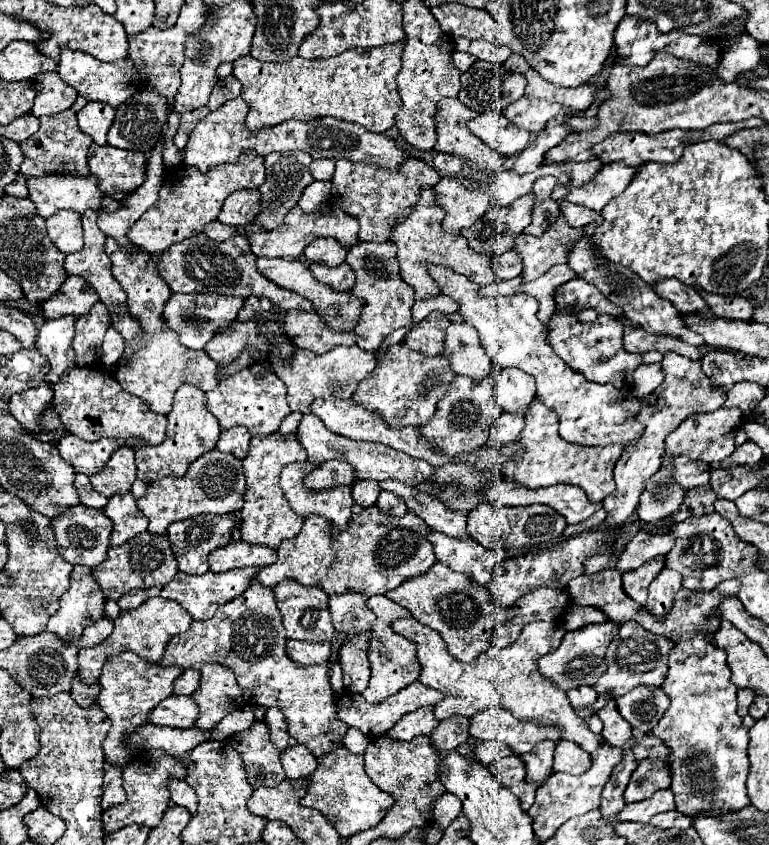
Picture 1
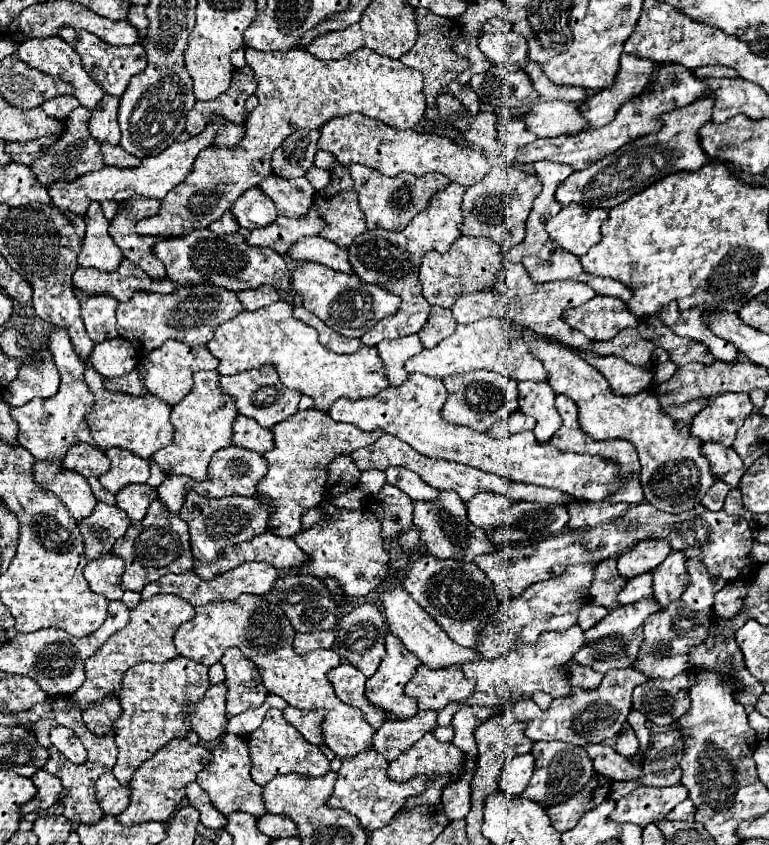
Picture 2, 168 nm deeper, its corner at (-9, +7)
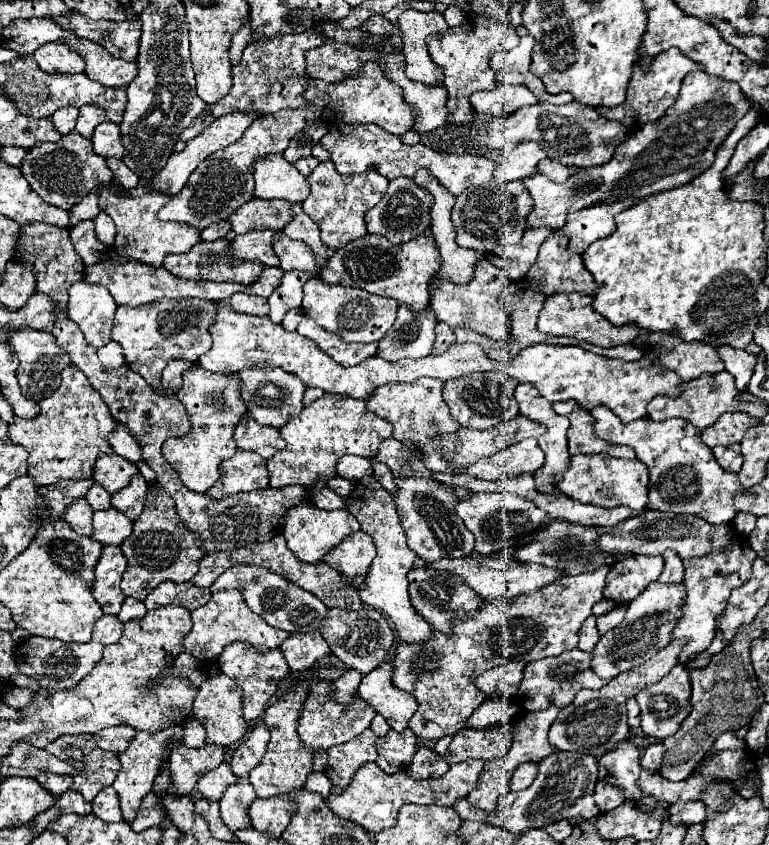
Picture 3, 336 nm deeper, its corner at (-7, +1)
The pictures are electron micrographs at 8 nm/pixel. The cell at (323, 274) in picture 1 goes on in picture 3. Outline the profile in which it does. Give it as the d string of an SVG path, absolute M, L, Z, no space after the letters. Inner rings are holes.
M282 233L278 235L278 239L274 239L274 251L280 257L282 271L304 271L318 275L326 265L320 257L314 255L314 251L306 243L294 241Z

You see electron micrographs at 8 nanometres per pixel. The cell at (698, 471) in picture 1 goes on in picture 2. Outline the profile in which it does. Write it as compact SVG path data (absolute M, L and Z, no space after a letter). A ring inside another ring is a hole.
M708 441L702 445L702 451L704 455L708 457L710 465L712 465L712 473L716 473L718 477L722 477L724 473L728 471L736 471L736 469L742 469L742 461L738 457L738 453L732 449L732 447L724 447L720 443L714 443L714 441Z

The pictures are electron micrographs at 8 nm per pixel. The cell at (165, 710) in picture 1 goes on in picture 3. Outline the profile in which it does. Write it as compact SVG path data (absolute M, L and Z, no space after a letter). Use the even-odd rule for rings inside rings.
M224 673L210 677L206 683L202 683L202 687L198 689L198 695L194 699L192 713L206 727L206 731L208 731L206 741L210 745L228 747L228 745L240 741L244 737L244 733L248 731L248 725L242 719L242 691L240 691L238 683L230 677L226 677Z

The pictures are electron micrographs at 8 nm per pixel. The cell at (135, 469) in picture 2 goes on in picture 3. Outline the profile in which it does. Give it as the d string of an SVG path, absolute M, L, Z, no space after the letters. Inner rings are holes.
M100 455L94 465L94 479L108 493L116 493L130 485L130 479L138 475L138 467L120 455Z

